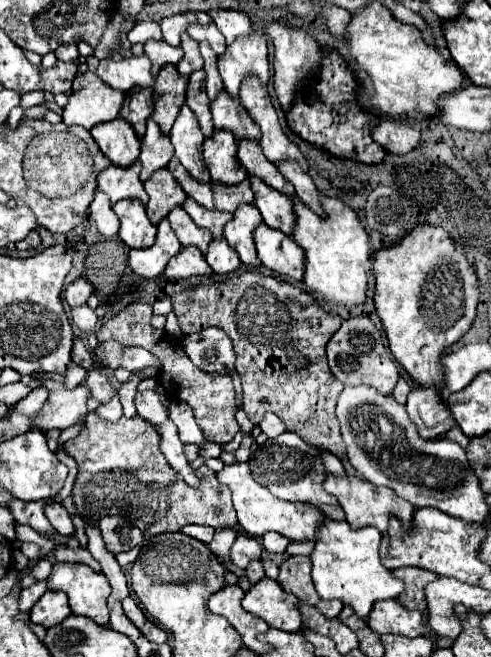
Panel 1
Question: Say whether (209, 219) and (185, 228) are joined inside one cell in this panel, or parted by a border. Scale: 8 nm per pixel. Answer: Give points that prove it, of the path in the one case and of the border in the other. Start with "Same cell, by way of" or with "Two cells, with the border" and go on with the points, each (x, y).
Two cells, with the border (182, 205), (182, 208), (186, 210), (190, 218), (199, 227), (207, 228), (207, 231), (210, 231), (213, 237)

